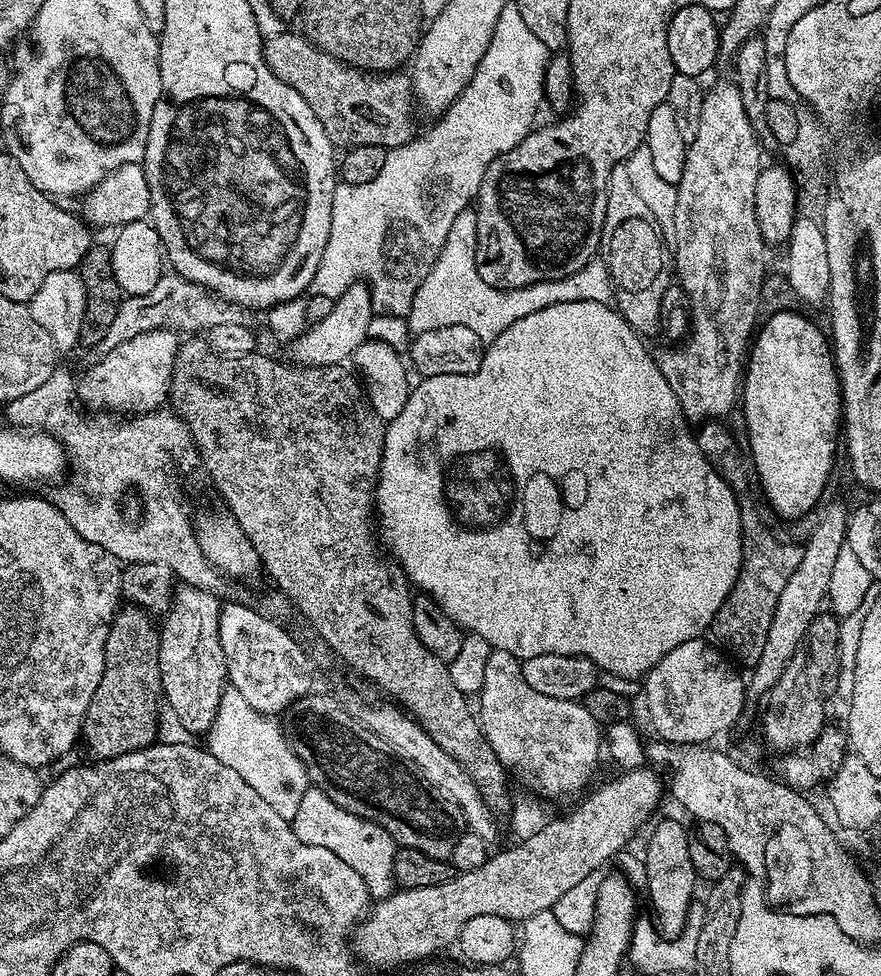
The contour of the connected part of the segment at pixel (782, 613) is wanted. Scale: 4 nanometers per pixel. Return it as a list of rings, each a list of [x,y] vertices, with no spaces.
[[[840,504],[823,505],[824,513],[820,521],[812,528],[808,541],[803,541],[800,561],[790,574],[790,582],[782,589],[778,598],[778,606],[774,610],[774,622],[770,622],[770,634],[766,634],[766,647],[762,650],[762,658],[751,669],[752,681],[746,684],[747,691],[756,696],[763,697],[769,688],[778,682],[782,670],[792,655],[805,643],[808,632],[808,624],[822,612],[822,606],[826,600],[825,592],[830,583],[830,573],[833,571],[834,560],[839,550],[846,545],[848,535],[849,509]]]

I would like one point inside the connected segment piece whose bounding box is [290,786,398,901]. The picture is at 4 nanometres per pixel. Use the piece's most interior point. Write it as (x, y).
(362, 844)

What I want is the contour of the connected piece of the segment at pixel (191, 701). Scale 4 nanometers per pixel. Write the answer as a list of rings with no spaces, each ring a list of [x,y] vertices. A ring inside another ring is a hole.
[[[176,600],[171,601],[170,607],[167,609],[168,617],[164,620],[164,629],[158,632],[158,655],[160,658],[160,666],[158,675],[160,677],[160,691],[163,699],[168,699],[167,707],[174,714],[178,714],[178,722],[182,722],[182,726],[186,726],[186,730],[190,730],[193,734],[207,733],[208,727],[214,722],[214,714],[218,714],[218,702],[222,698],[228,679],[228,668],[224,664],[224,655],[222,654],[222,642],[220,641],[220,610],[221,601],[216,600]]]

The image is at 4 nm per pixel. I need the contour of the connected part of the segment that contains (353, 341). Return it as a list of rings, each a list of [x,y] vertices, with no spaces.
[[[351,284],[339,298],[332,302],[330,314],[322,322],[311,325],[291,341],[291,359],[305,368],[329,368],[335,364],[343,365],[356,355],[358,346],[368,339],[367,330],[374,315],[371,290],[367,284]]]

